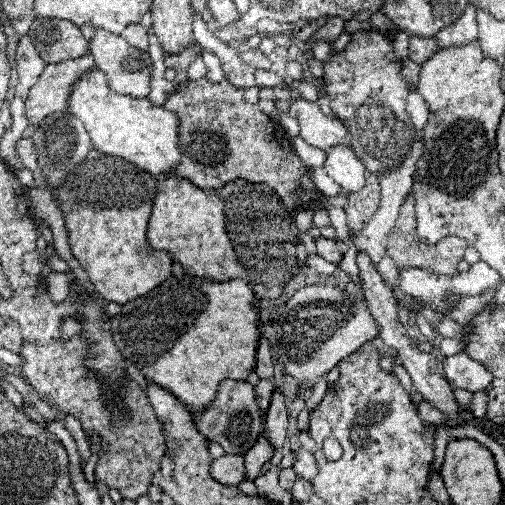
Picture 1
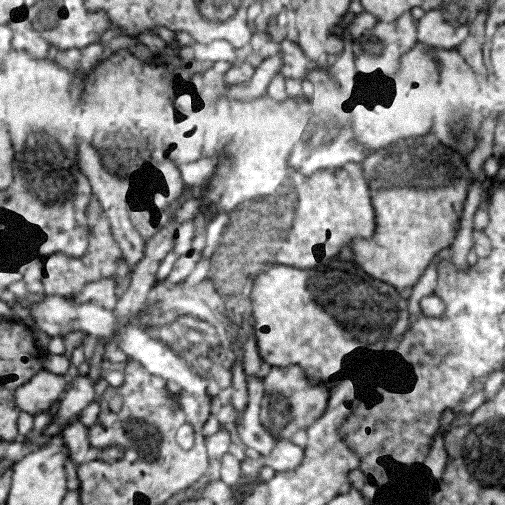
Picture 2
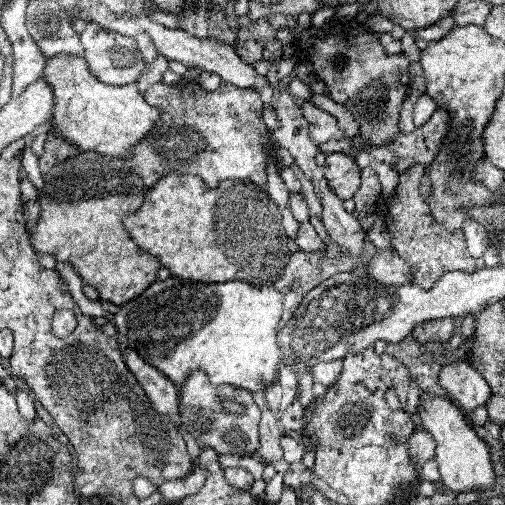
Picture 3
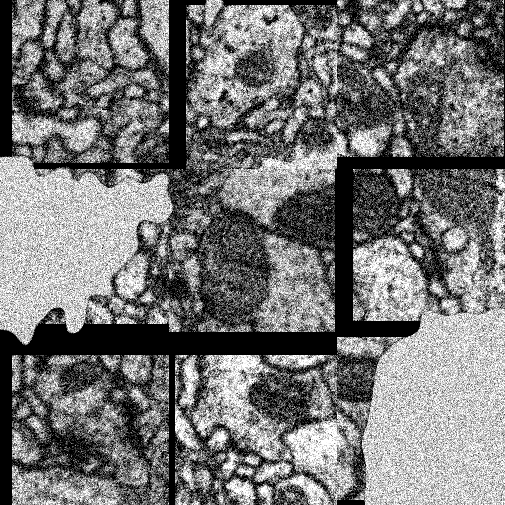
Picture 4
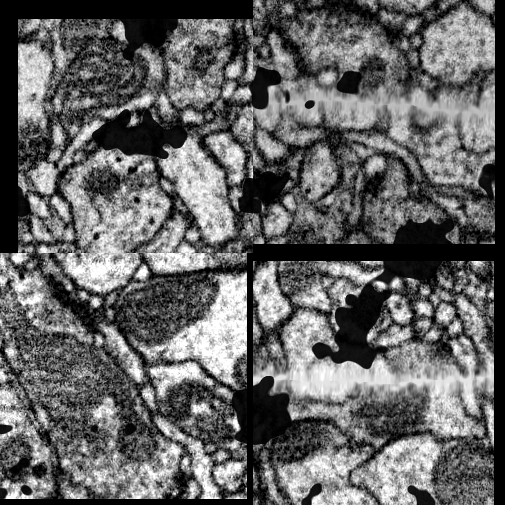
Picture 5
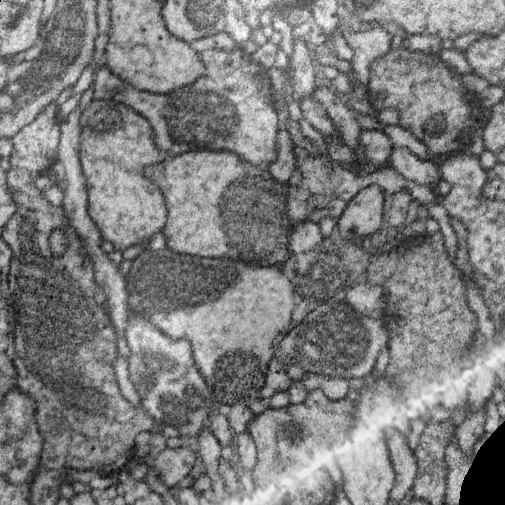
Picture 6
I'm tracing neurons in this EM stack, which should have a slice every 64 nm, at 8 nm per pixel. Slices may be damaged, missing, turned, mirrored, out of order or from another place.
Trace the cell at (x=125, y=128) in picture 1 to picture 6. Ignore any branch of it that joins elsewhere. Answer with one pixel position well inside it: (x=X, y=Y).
(x=140, y=51)

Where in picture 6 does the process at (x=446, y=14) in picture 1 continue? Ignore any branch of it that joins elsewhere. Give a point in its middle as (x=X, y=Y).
(x=501, y=59)

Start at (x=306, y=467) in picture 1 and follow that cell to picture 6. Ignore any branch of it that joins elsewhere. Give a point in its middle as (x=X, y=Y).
(x=217, y=423)

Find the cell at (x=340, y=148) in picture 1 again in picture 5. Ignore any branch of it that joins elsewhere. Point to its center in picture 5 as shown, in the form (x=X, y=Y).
(x=319, y=173)

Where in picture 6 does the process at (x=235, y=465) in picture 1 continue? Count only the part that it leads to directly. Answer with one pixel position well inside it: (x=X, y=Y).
(x=175, y=463)

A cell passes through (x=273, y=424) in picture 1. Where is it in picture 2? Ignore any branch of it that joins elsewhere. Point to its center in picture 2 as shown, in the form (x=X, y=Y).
(x=240, y=383)

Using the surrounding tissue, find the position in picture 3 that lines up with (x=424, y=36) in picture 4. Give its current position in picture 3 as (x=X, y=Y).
(x=179, y=502)

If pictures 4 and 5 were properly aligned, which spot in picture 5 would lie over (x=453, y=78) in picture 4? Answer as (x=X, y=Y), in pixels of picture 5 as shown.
(x=123, y=467)

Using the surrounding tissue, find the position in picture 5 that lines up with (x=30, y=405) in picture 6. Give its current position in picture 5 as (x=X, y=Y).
(x=72, y=471)

